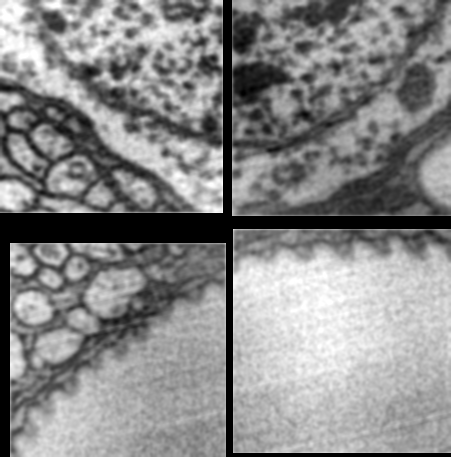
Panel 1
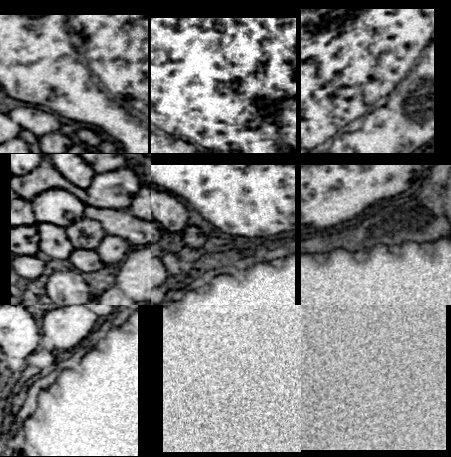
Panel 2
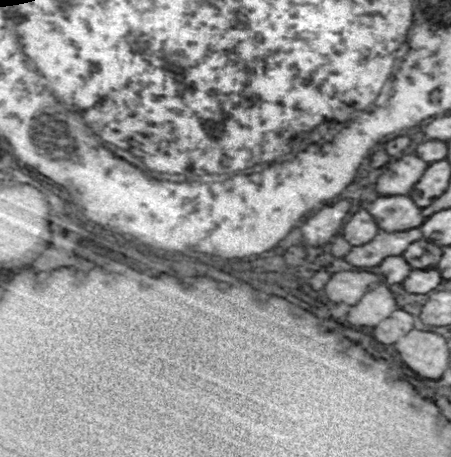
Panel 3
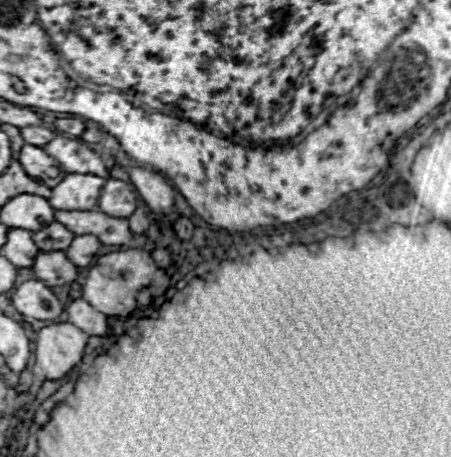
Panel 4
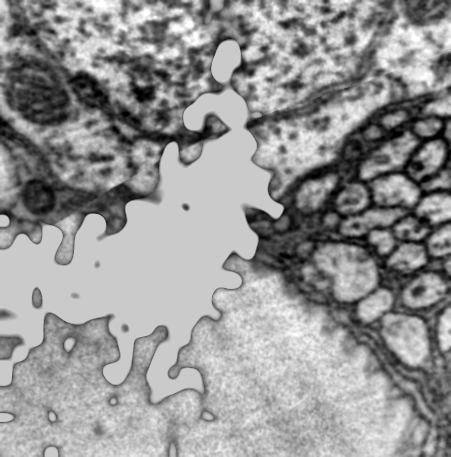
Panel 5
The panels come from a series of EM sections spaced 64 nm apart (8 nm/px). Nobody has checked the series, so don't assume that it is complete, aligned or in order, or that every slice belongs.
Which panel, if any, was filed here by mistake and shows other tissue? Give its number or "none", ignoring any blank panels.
none

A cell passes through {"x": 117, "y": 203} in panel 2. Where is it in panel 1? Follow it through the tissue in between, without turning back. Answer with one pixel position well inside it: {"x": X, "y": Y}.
{"x": 71, "y": 177}

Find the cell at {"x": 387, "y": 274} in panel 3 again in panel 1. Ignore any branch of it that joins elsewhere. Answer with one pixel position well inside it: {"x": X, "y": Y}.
{"x": 76, "y": 269}

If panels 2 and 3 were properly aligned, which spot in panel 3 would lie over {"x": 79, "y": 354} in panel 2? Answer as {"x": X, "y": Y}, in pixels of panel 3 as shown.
{"x": 417, "y": 379}

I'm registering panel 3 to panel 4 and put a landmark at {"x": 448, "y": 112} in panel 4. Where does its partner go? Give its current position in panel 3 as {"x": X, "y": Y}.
{"x": 12, "y": 166}

